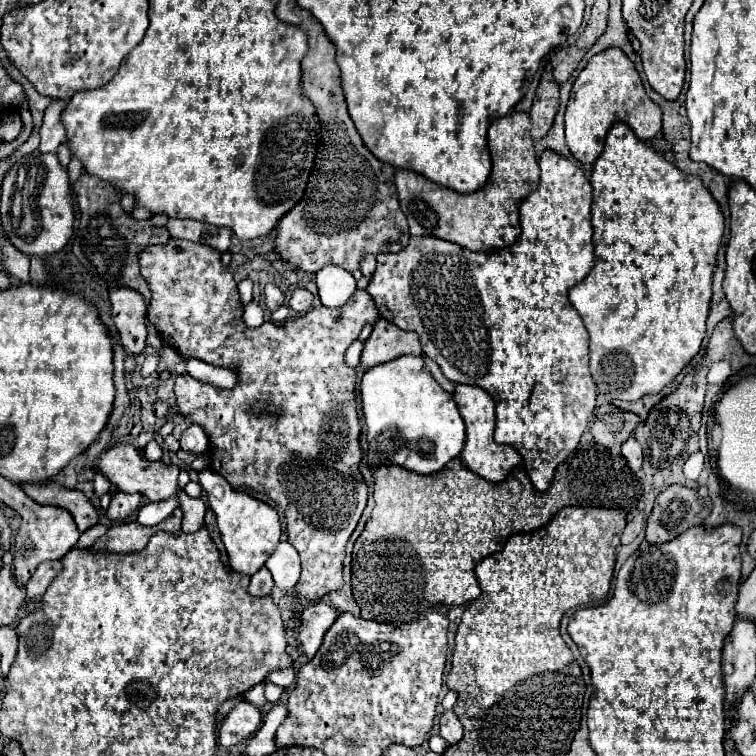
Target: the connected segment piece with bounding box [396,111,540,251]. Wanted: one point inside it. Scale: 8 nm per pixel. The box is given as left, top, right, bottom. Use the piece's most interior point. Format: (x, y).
(487, 220)

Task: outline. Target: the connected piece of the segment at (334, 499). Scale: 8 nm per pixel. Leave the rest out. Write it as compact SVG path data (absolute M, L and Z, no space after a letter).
M170 239L166 245L152 245L140 253L140 273L152 289L148 319L160 329L172 349L184 357L198 357L212 365L232 365L238 369L240 383L234 389L220 389L192 379L190 375L180 375L180 381L174 385L178 413L186 415L192 423L200 423L208 435L208 469L214 473L220 469L220 475L234 489L254 489L256 485L256 491L268 495L280 509L284 509L288 541L302 557L302 575L296 585L300 597L318 601L342 587L346 541L356 529L368 497L368 489L358 469L362 449L354 401L356 371L344 365L344 351L358 339L362 325L374 323L378 317L370 293L356 291L354 297L338 309L316 307L278 325L268 321L256 329L246 329L242 323L236 281L230 269L220 263L218 251L192 241Z

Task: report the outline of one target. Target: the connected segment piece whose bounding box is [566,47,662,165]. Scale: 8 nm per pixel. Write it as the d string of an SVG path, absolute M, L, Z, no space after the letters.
M612 47L592 57L574 81L566 107L566 145L580 163L592 165L604 149L608 129L618 121L628 123L636 137L642 141L650 141L662 131L660 107L646 95L634 63L622 49Z

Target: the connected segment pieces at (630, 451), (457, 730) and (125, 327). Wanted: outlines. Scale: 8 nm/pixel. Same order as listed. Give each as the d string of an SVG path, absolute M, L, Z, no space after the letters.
M628 437L628 441L624 441L622 445L622 455L628 461L628 467L632 471L638 471L642 467L642 447L634 437Z
M444 711L440 717L440 735L450 743L458 743L462 739L462 725L458 721L458 717L454 715L454 711Z
M112 289L112 321L128 355L142 355L146 347L146 303L132 289Z

